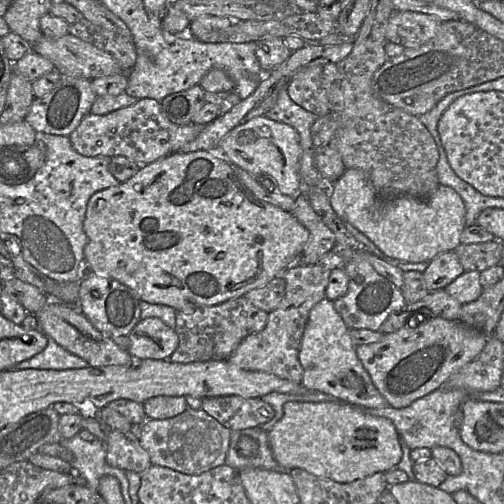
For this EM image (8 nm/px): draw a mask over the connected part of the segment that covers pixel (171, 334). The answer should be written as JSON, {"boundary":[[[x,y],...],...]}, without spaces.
{"boundary":[[[158,317],[141,319],[128,337],[128,352],[135,360],[167,360],[179,345],[175,329]]]}

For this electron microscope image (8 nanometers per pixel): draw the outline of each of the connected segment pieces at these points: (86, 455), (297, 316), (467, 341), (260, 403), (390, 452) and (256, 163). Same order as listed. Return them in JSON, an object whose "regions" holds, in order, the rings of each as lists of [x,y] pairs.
{"regions":[[[[76,436],[60,442],[73,453],[73,460],[69,463],[72,469],[79,472],[87,481],[87,487],[98,492],[100,479],[103,476],[115,474],[108,472],[111,467],[106,462],[107,445],[103,441],[86,441]]],[[[322,264],[290,265],[281,273],[286,282],[285,294],[276,309],[269,312],[265,328],[245,337],[236,350],[227,358],[240,369],[262,371],[295,383],[302,383],[303,368],[299,361],[301,340],[312,307],[326,298],[326,287],[333,267]]],[[[434,317],[417,327],[409,327],[405,324],[395,332],[384,334],[377,342],[356,345],[356,353],[373,384],[389,406],[403,408],[447,383],[456,371],[472,361],[484,349],[490,336],[467,327],[457,320]]],[[[205,397],[201,399],[200,408],[231,431],[260,426],[274,416],[272,406],[261,397]]],[[[289,401],[283,406],[283,416],[267,431],[274,459],[283,470],[301,468],[309,473],[337,482],[351,482],[375,472],[396,468],[402,458],[399,433],[393,422],[373,416],[364,408],[342,401]]],[[[264,115],[254,117],[250,119],[249,121],[240,124],[233,129],[231,129],[226,135],[224,135],[221,138],[221,141],[219,142],[219,146],[222,148],[222,151],[220,152],[220,156],[226,158],[233,164],[241,167],[242,169],[246,170],[247,172],[251,173],[252,175],[259,177],[259,178],[264,178],[264,183],[270,187],[271,189],[274,189],[275,187],[278,189],[278,191],[284,195],[293,195],[298,189],[301,187],[301,177],[300,177],[300,157],[301,157],[301,146],[300,146],[300,139],[299,139],[299,134],[298,132],[292,128],[291,126],[284,124],[282,122],[278,122],[272,119],[269,119],[265,117]]]]}

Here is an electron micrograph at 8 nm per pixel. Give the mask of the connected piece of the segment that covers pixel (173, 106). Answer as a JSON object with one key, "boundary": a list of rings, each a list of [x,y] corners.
{"boundary":[[[199,85],[173,93],[160,101],[162,111],[177,125],[192,123],[193,116],[206,103],[206,91]]]}

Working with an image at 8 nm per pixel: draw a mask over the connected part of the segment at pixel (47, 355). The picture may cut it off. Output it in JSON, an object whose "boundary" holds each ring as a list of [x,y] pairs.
{"boundary":[[[48,338],[47,346],[43,351],[28,360],[16,364],[10,370],[24,369],[52,369],[67,370],[76,368],[87,368],[88,363],[82,358],[72,354],[53,338]]]}

